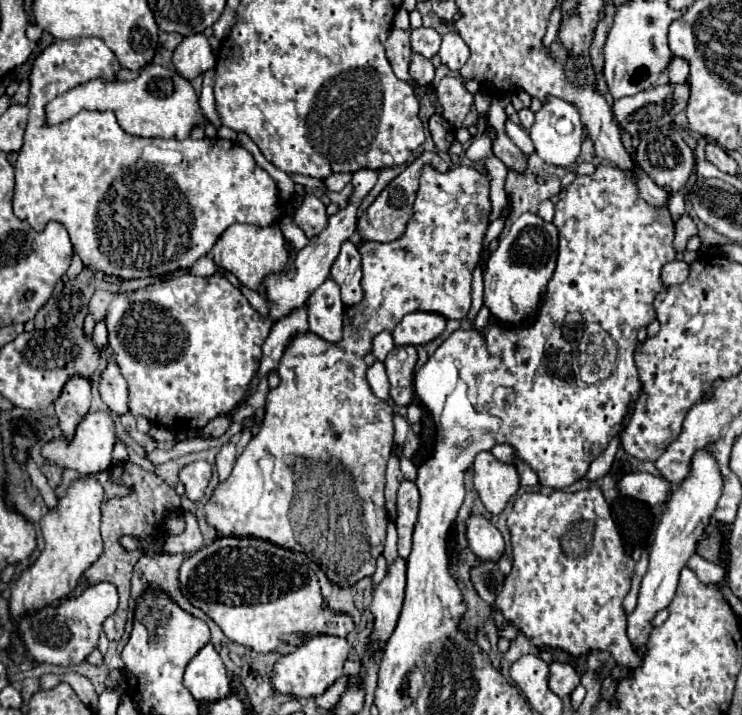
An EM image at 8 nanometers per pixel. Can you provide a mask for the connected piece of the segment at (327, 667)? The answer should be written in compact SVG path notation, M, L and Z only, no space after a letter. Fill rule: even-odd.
M304 636L302 644L290 650L282 650L280 660L274 664L272 670L272 688L280 696L296 696L296 698L310 698L310 696L320 696L328 684L336 682L340 678L340 672L344 668L344 660L350 656L352 646L346 642L346 638L338 636Z

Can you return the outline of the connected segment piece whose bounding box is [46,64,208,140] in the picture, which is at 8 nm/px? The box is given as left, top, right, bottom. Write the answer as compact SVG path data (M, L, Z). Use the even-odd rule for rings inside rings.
M148 64L140 72L140 76L132 82L102 82L90 80L68 90L64 96L58 96L54 102L48 104L48 124L60 124L72 118L82 108L88 110L108 110L112 108L120 126L134 136L142 138L176 138L184 140L190 136L192 128L206 126L208 118L202 114L198 104L198 94L194 92L192 84L184 80L178 72L172 72L164 66Z

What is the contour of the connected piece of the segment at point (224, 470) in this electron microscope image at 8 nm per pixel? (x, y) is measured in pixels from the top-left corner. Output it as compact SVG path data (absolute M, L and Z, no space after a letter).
M228 442L220 448L220 452L216 454L216 468L218 468L218 474L220 474L220 480L226 480L228 472L232 470L234 466L234 460L236 460L236 444Z

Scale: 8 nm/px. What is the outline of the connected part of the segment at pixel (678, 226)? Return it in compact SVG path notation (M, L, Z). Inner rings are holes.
M683 214L675 223L675 234L673 240L673 247L676 252L684 252L688 240L698 234L698 229L693 220Z

